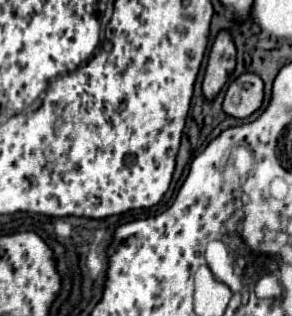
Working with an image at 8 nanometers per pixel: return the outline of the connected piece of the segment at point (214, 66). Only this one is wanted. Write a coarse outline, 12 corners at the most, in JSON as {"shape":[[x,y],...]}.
{"shape":[[229,31],[215,37],[203,93],[213,99],[235,69]]}

